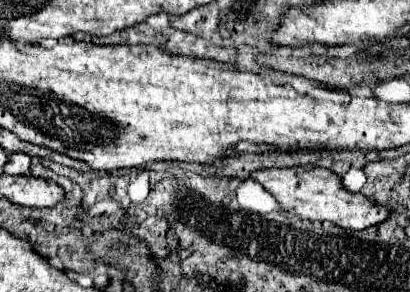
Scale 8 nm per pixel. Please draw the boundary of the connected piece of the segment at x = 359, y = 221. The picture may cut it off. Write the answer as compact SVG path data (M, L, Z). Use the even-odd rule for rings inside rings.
M271 168L271 170L255 170L249 176L251 180L259 182L281 206L281 210L305 218L305 220L329 220L341 228L349 230L363 230L373 224L383 222L389 216L389 210L381 204L371 202L363 194L349 194L345 188L341 188L341 178L327 170L327 168Z

